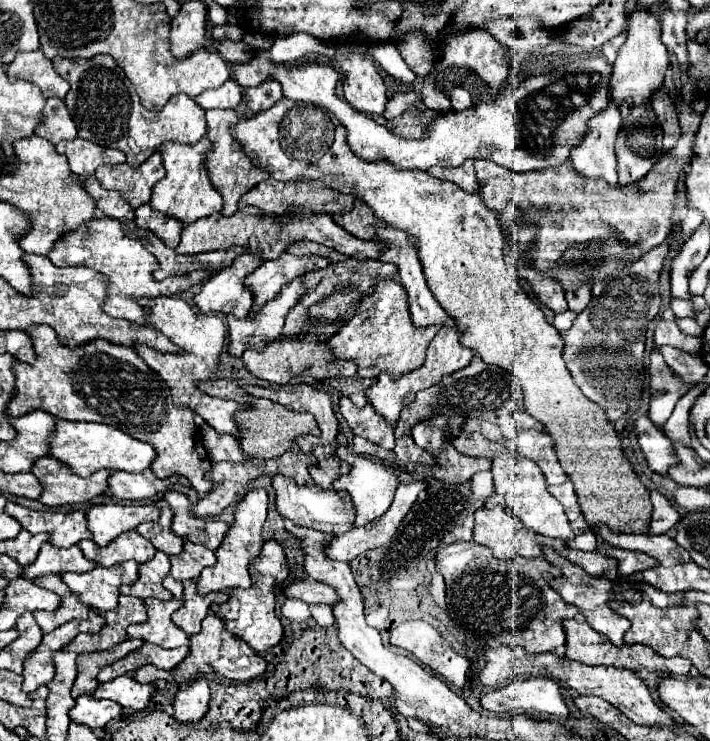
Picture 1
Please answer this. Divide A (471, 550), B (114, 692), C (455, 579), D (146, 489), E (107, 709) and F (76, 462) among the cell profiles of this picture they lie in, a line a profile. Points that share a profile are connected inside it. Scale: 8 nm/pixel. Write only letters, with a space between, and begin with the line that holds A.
A C
B
D
E
F

